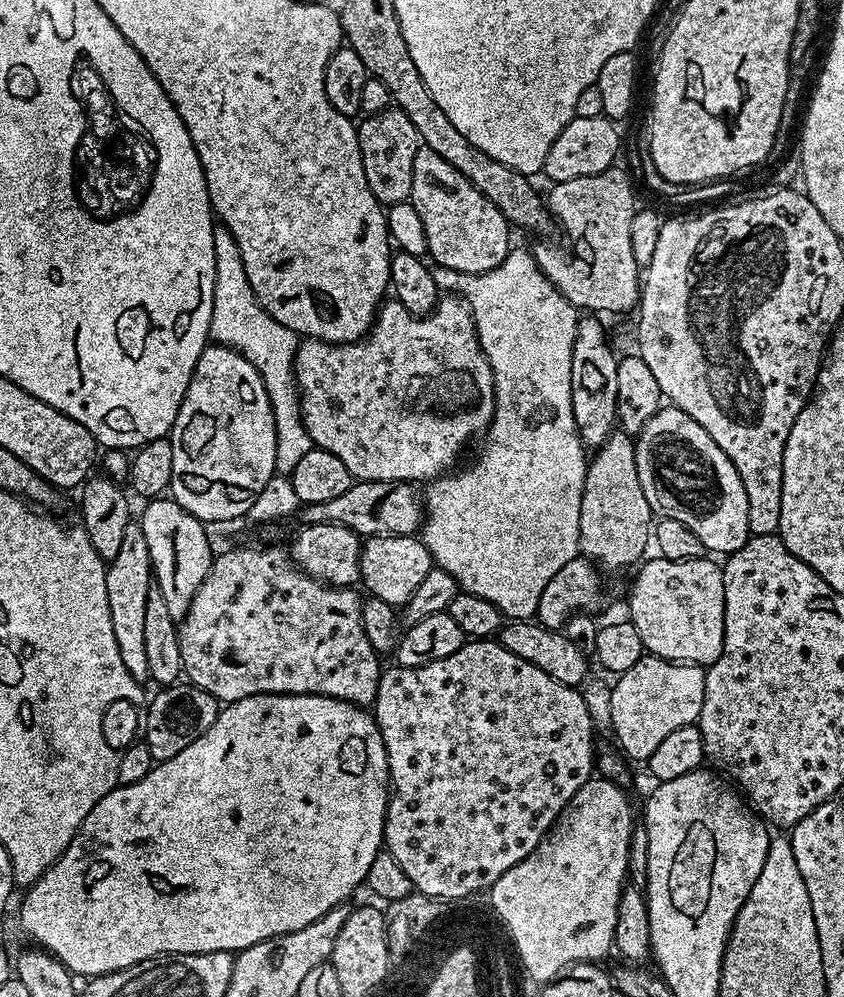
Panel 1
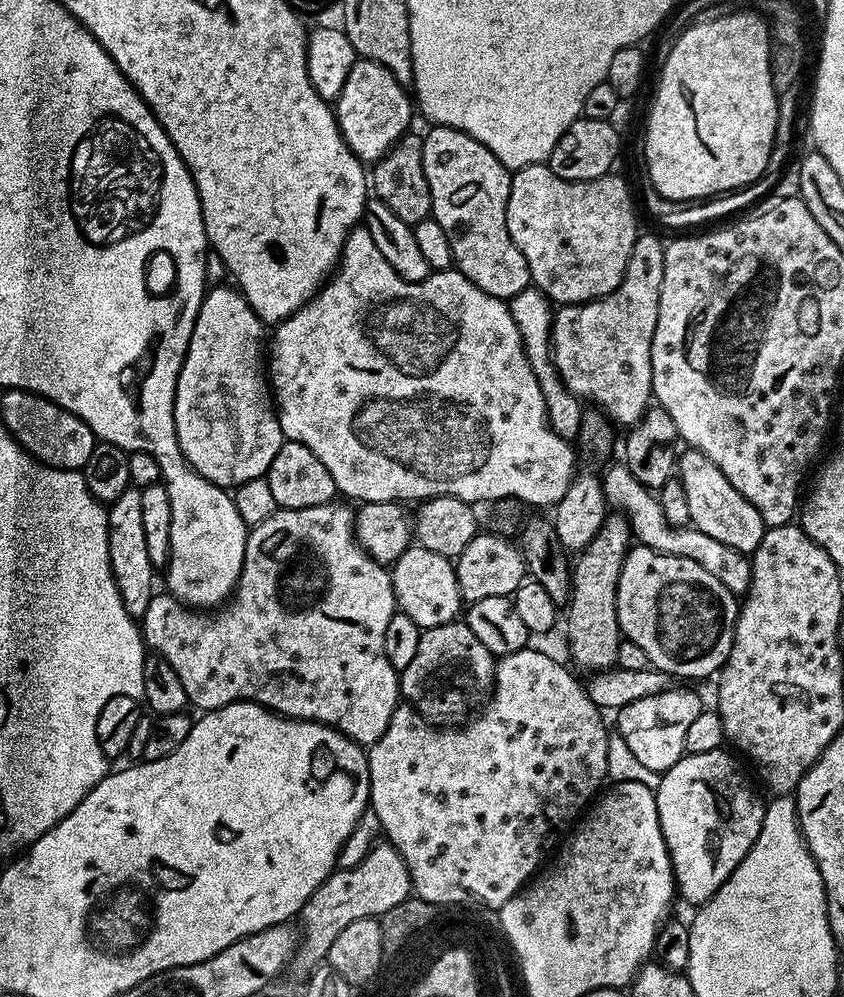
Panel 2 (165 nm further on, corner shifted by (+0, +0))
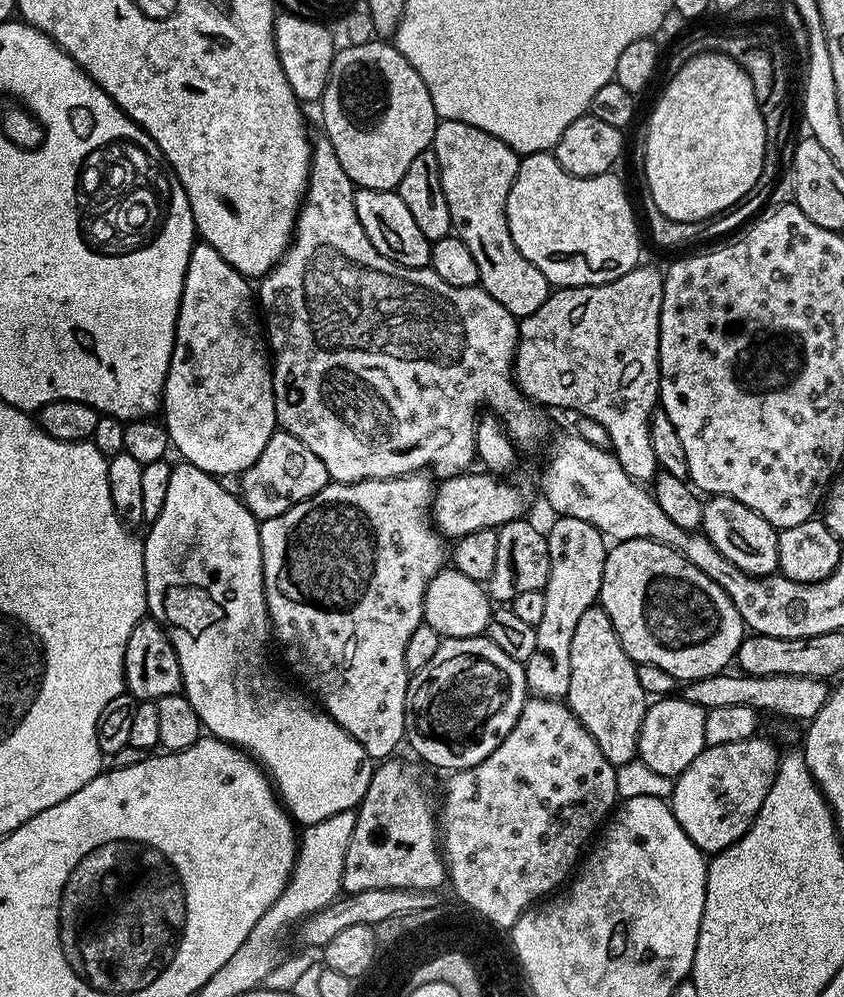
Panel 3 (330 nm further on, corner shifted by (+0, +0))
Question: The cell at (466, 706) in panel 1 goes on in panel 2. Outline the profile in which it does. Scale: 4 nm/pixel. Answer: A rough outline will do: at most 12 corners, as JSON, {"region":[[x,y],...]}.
{"region":[[567,663],[401,703],[370,811],[417,897],[498,910],[608,780]]}

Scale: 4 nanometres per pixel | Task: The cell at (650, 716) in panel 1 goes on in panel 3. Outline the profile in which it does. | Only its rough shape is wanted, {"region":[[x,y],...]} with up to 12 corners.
{"region":[[649,703],[638,759],[679,776],[706,747],[706,709]]}

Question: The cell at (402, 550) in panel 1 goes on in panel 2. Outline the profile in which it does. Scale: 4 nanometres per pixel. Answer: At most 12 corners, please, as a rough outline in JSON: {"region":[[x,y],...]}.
{"region":[[409,546],[391,565],[396,607],[420,629],[461,615],[453,561]]}

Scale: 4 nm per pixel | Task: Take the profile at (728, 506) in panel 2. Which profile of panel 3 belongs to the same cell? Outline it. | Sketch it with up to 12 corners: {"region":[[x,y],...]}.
{"region":[[734,498],[705,503],[702,532],[743,572],[780,567],[777,529]]}

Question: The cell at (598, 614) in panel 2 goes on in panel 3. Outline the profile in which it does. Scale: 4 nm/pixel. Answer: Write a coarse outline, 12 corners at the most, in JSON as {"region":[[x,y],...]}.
{"region":[[606,610],[578,618],[568,709],[613,766],[650,703]]}

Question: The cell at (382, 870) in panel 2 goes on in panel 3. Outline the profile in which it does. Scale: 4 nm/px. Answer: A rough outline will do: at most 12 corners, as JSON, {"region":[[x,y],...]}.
{"region":[[419,763],[375,765],[345,893],[445,887]]}

